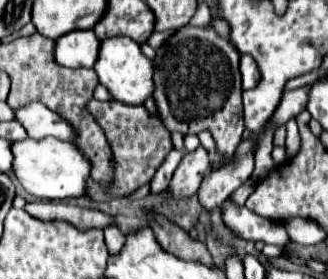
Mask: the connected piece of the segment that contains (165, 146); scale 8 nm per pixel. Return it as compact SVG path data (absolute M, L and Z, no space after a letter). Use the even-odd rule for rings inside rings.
M91 99L87 109L97 119L97 123L103 127L103 131L113 147L115 161L117 161L113 185L105 191L91 179L91 187L87 187L87 195L91 195L95 201L109 201L115 197L129 195L129 193L137 191L141 185L149 183L149 179L155 175L159 165L165 161L167 153L173 151L171 131L167 131L167 127L163 127L161 119L155 117L153 113L149 113L145 107L127 107L127 105L115 103L115 101Z

